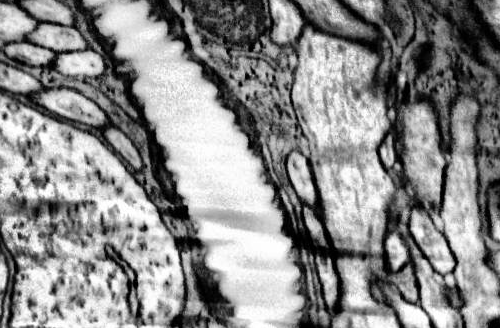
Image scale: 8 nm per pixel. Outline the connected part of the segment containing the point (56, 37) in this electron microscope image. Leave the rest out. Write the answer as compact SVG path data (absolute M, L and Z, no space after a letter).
M39 23L37 31L29 37L29 41L41 47L47 47L55 53L89 49L85 37L75 27L65 27L55 23Z

